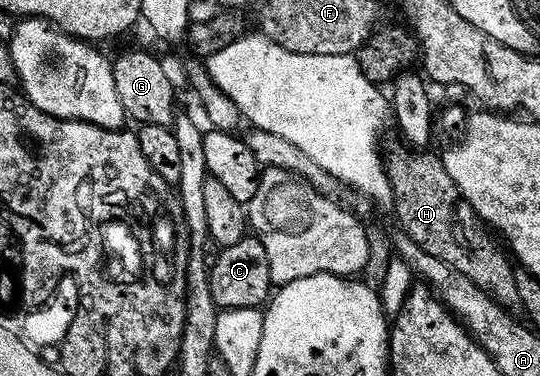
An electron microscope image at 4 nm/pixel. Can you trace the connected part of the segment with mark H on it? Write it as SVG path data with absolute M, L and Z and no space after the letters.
M402 147L393 148L389 153L386 151L383 156L393 195L391 212L401 223L400 231L406 232L415 246L423 246L427 254L435 254L435 258L443 258L447 266L455 266L459 274L467 274L479 290L488 292L502 308L516 309L519 290L515 290L514 265L506 249L488 236L486 225L473 207L461 199L459 186L455 186L455 178L447 174L447 166L443 166L441 156L430 150Z

